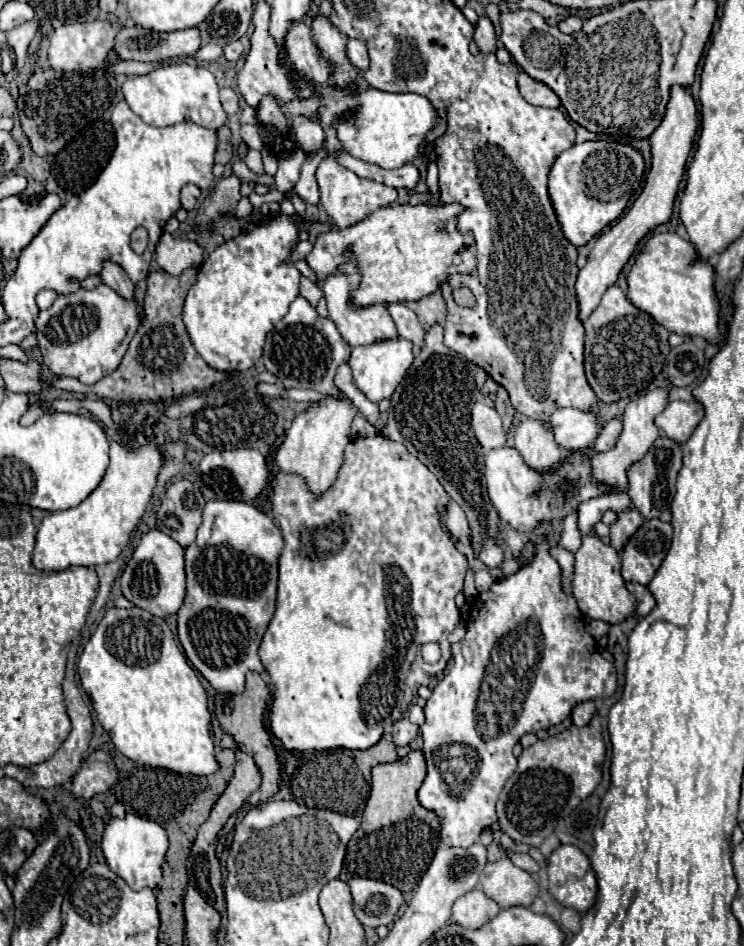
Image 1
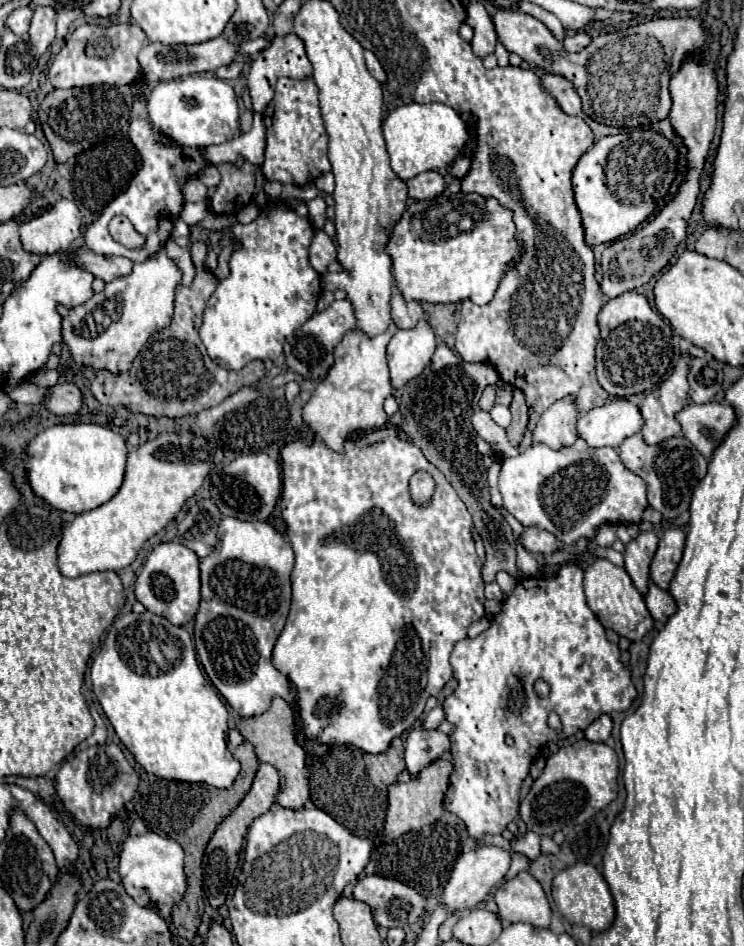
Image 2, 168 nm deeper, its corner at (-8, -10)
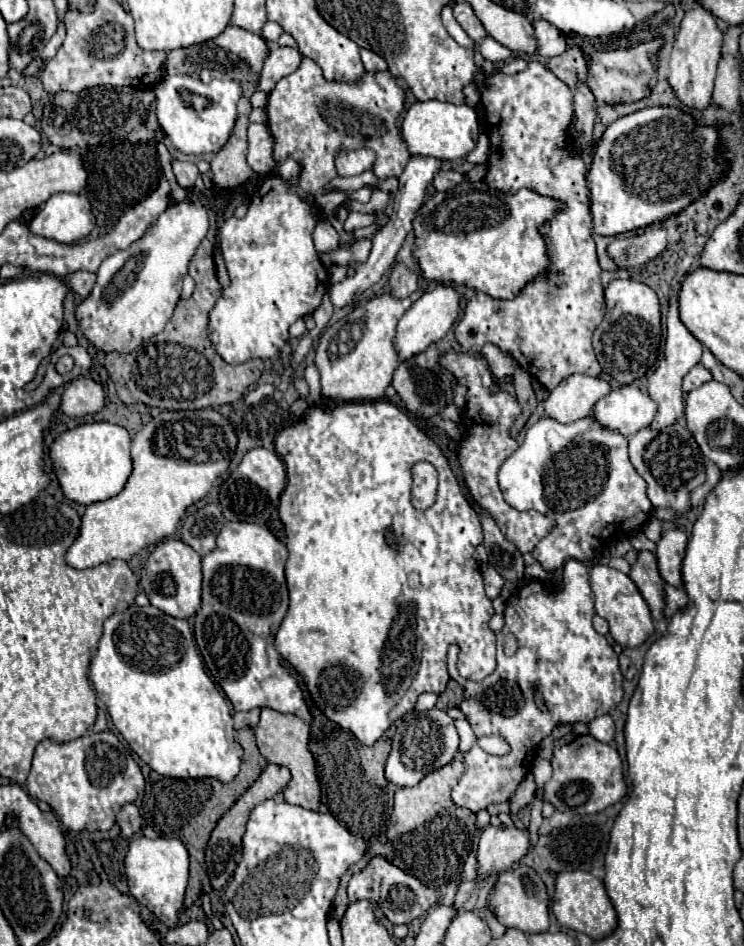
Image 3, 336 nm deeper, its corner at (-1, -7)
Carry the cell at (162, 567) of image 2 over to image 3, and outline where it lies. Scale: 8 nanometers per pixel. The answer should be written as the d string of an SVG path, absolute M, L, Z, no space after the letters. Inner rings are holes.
M167 539L155 547L141 571L141 587L151 605L179 619L195 615L201 607L201 555L179 539Z

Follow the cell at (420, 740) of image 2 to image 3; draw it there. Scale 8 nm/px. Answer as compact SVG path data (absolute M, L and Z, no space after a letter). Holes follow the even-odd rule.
M443 709L429 711L409 711L397 721L393 735L393 749L387 757L385 777L397 787L415 787L425 775L449 765L457 755L459 735L455 729L455 719L451 719Z

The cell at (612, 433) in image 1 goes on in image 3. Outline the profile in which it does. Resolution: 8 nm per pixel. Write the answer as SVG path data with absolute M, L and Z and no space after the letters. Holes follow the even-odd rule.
M675 423L659 433L653 429L641 429L629 437L629 457L637 473L647 481L647 495L655 509L673 509L677 515L685 515L691 509L691 491L705 481L705 457L687 431L687 427Z

